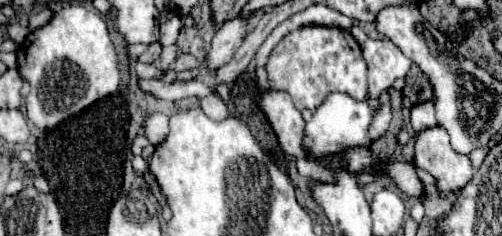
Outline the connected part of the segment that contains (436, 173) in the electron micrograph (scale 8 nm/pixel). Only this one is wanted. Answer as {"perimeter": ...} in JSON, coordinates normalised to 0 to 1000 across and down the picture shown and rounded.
{"perimeter":[[[880,534],[853,542],[829,576],[825,695],[865,746],[876,839],[920,805],[944,737],[936,661],[912,653],[896,619],[892,559]]]}

